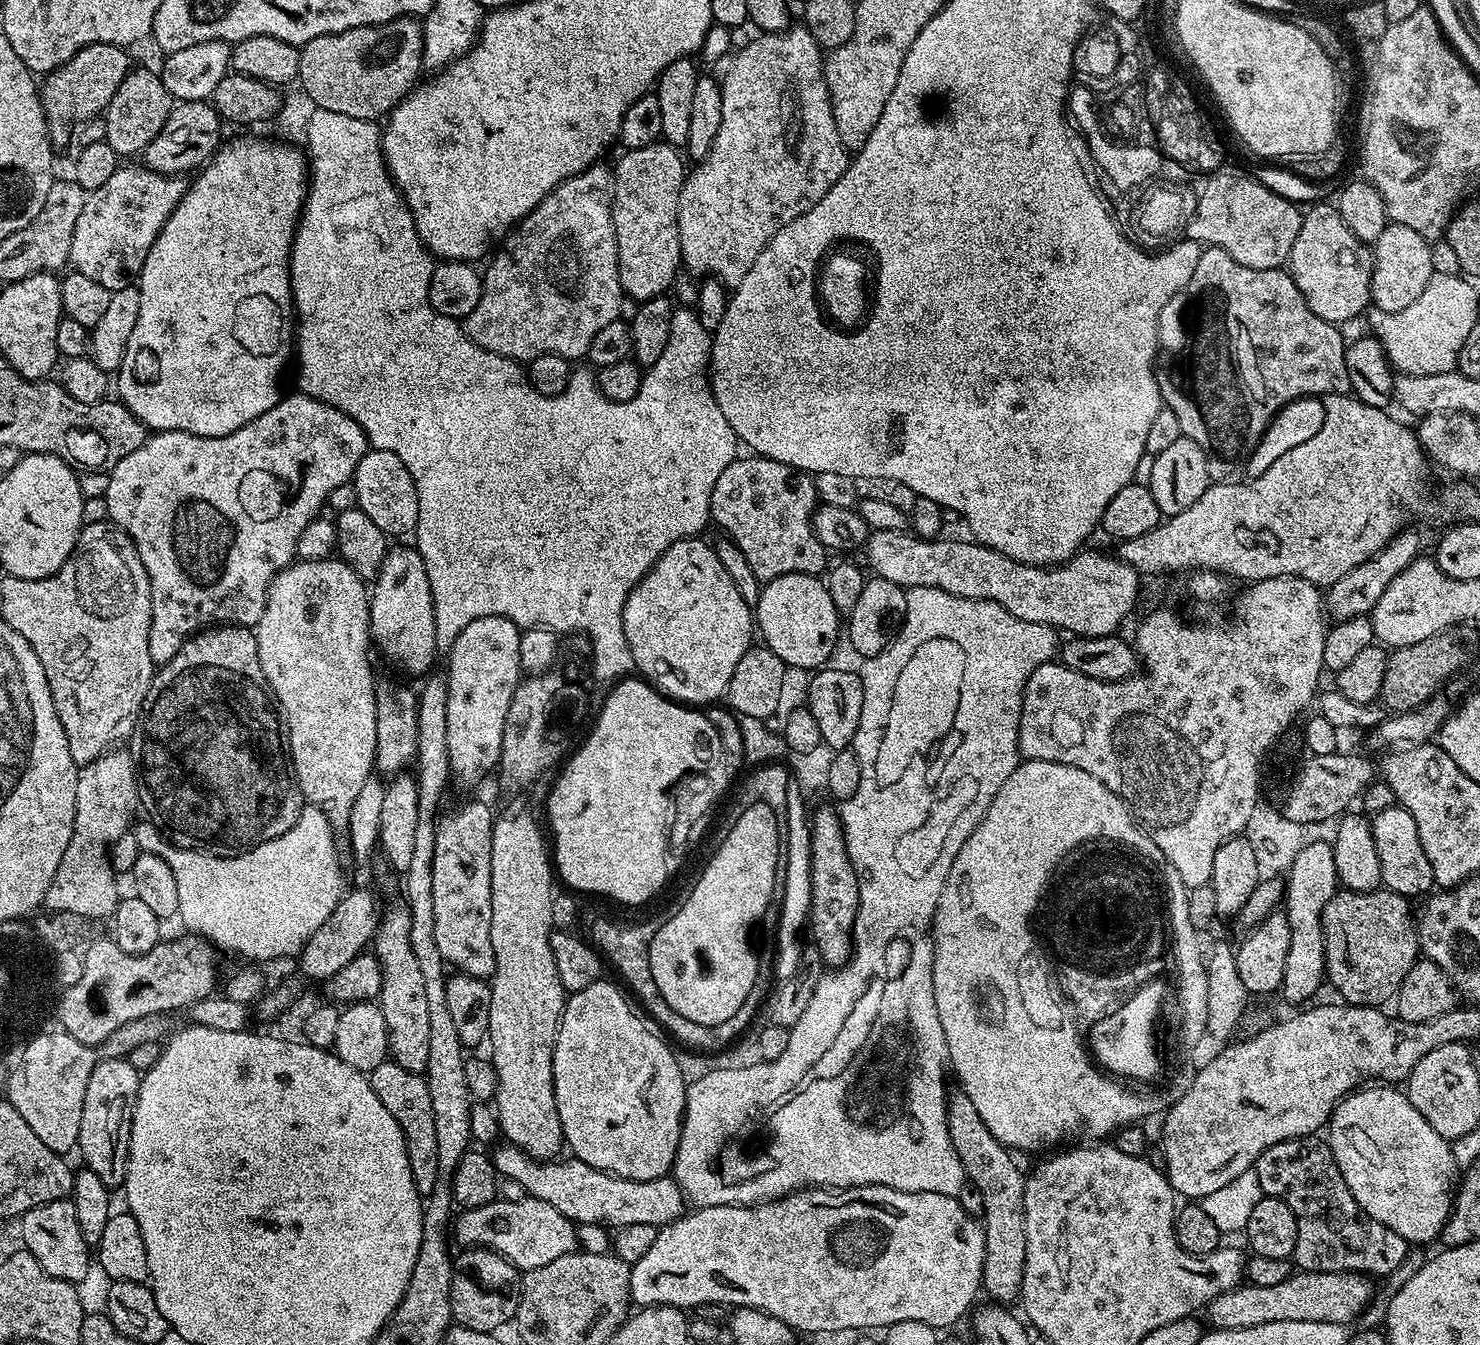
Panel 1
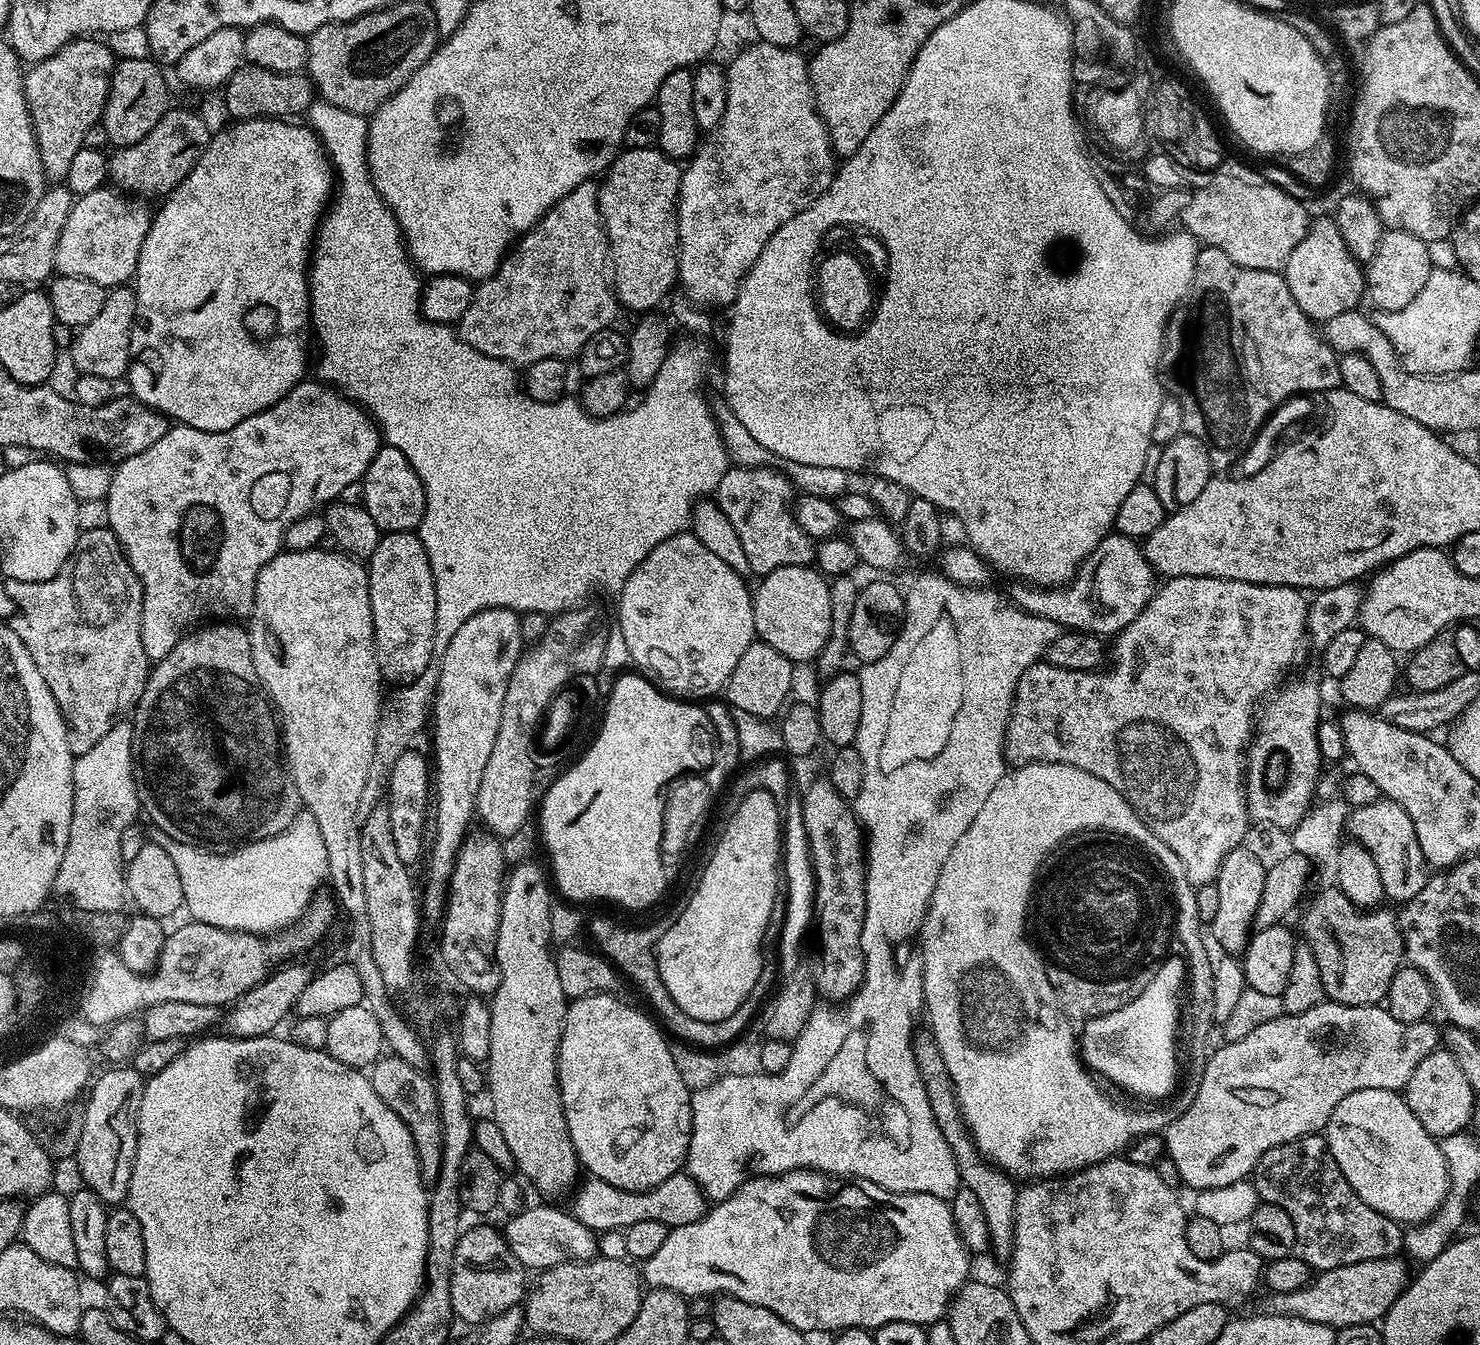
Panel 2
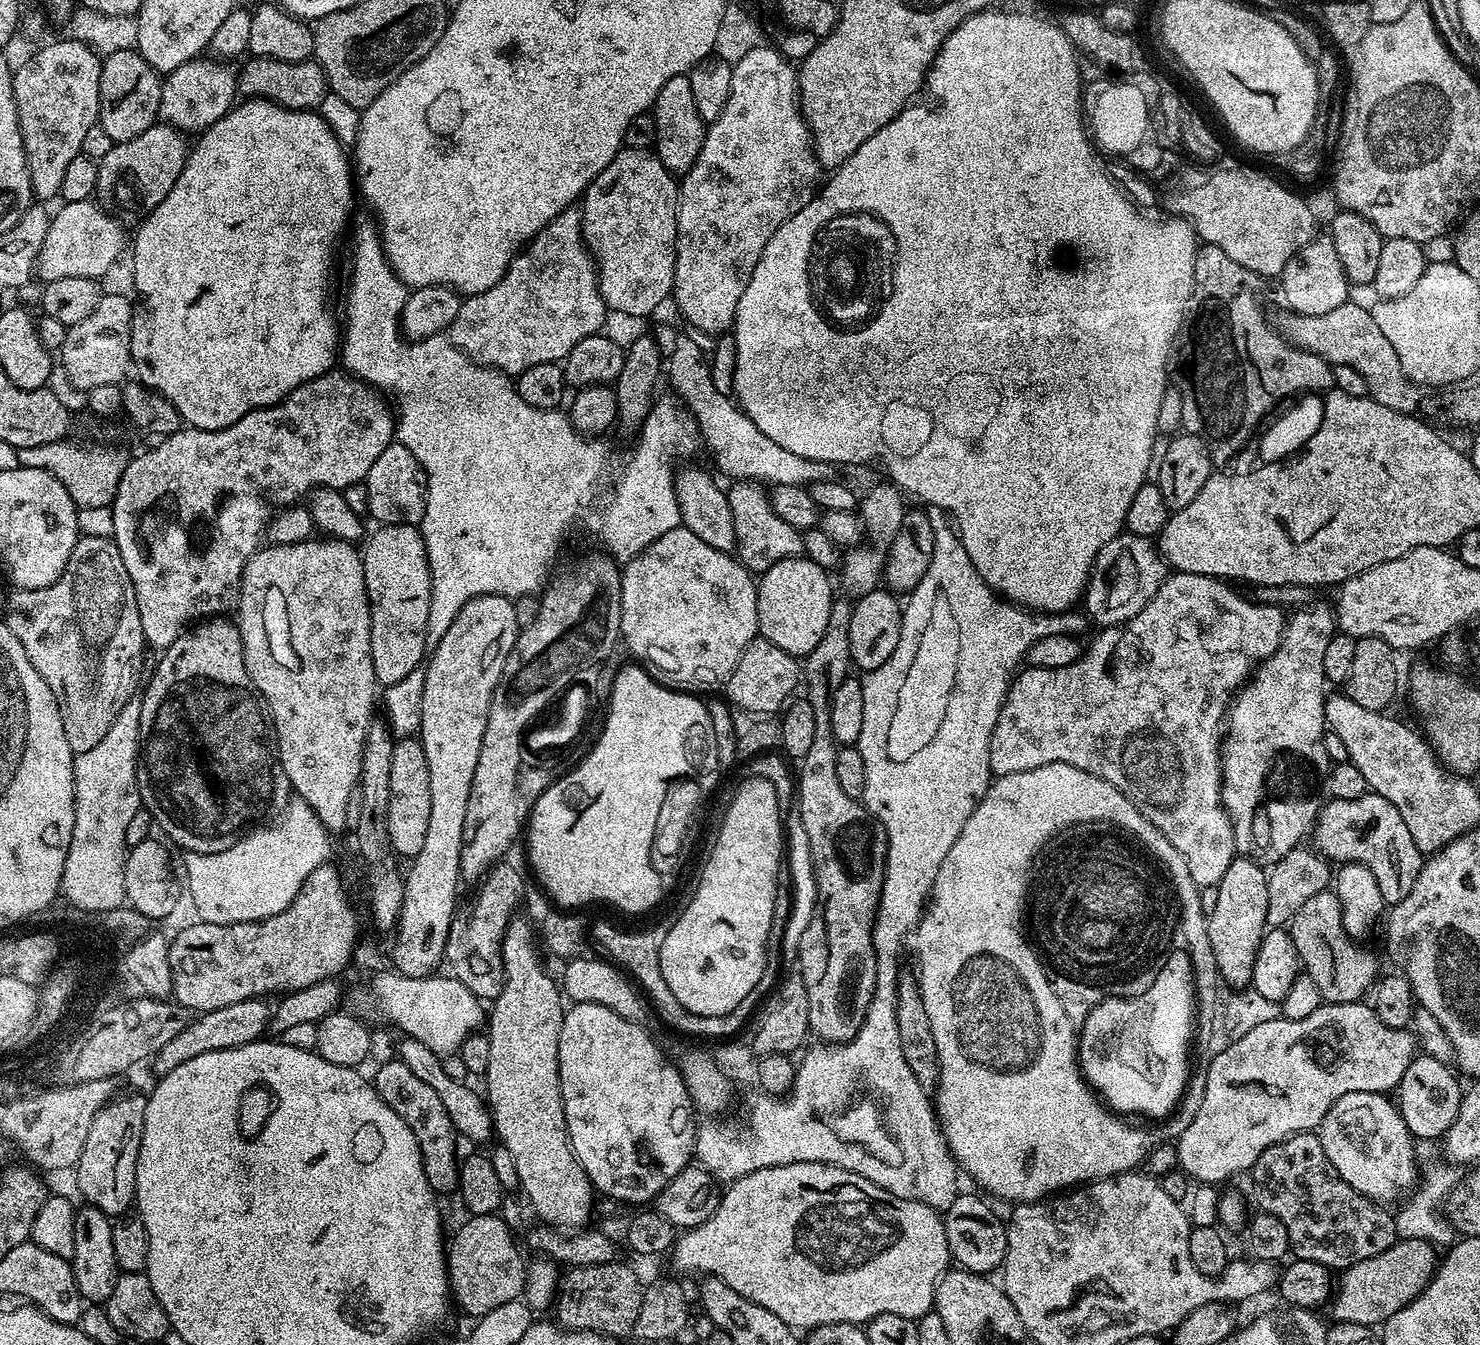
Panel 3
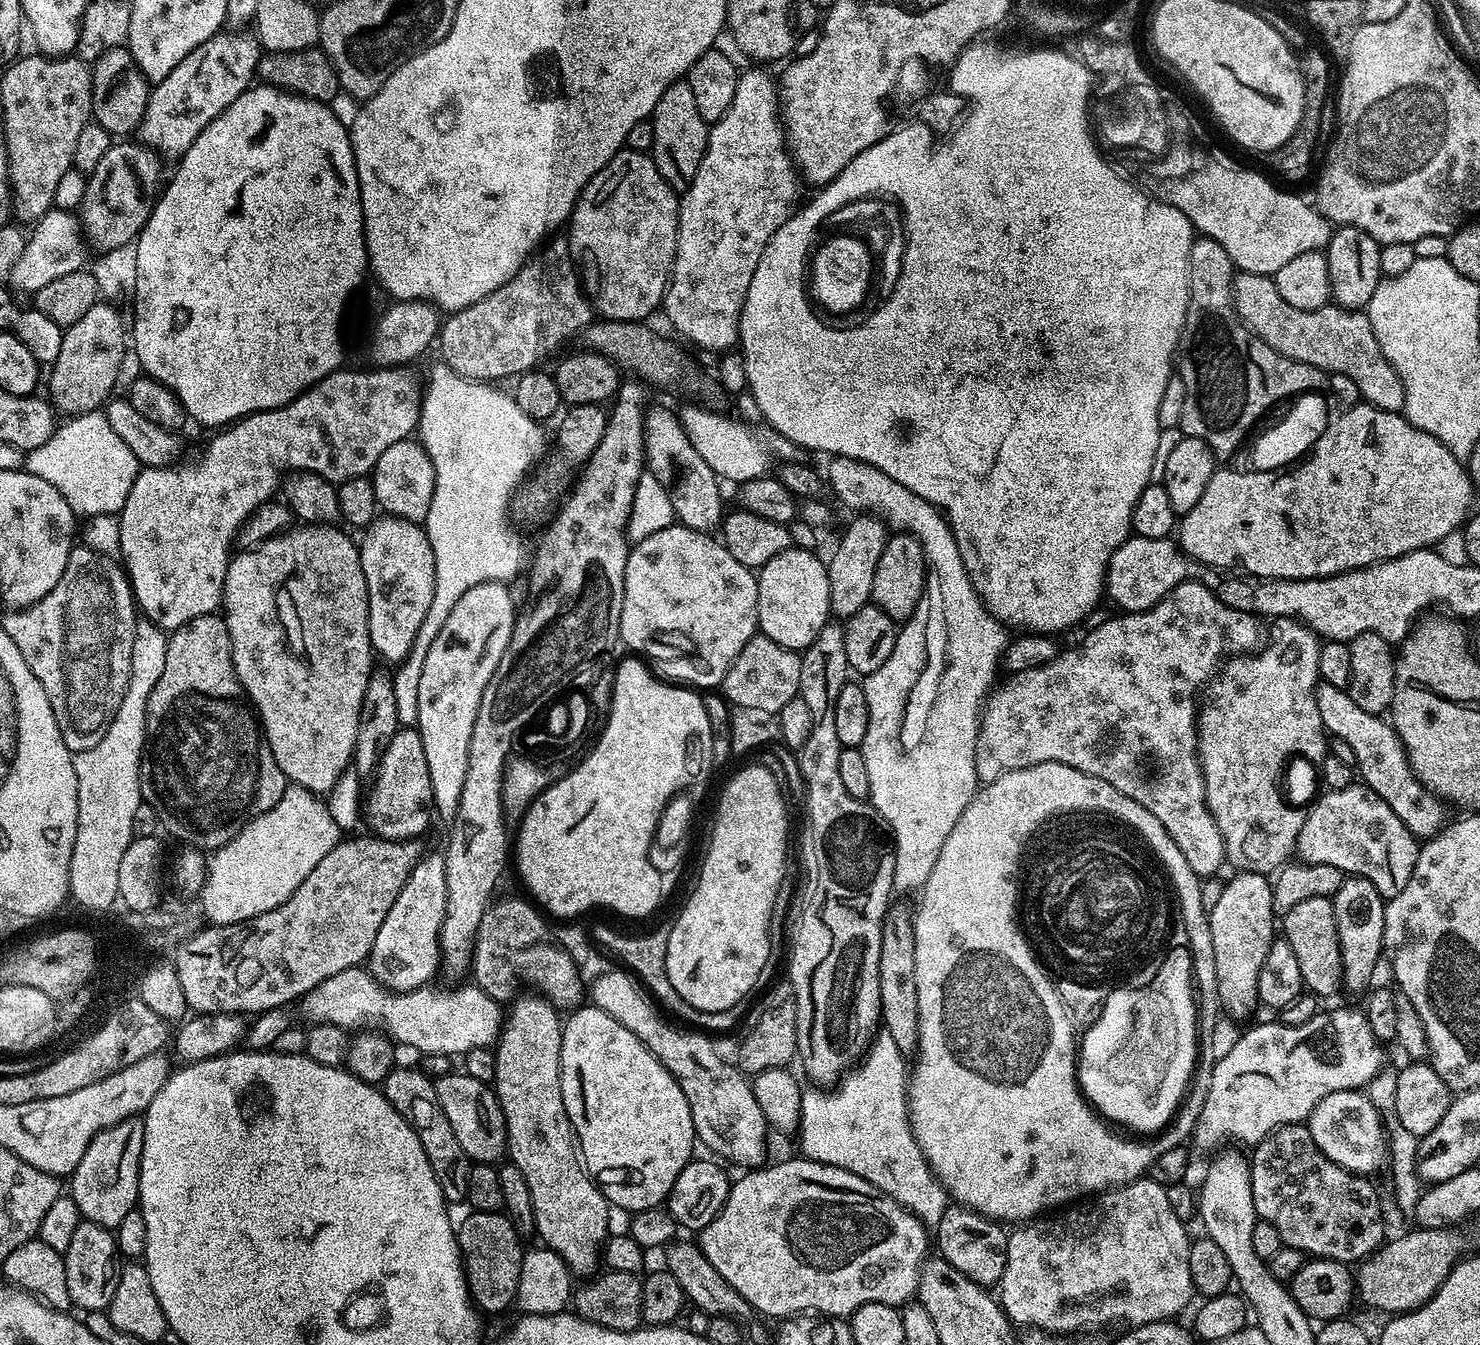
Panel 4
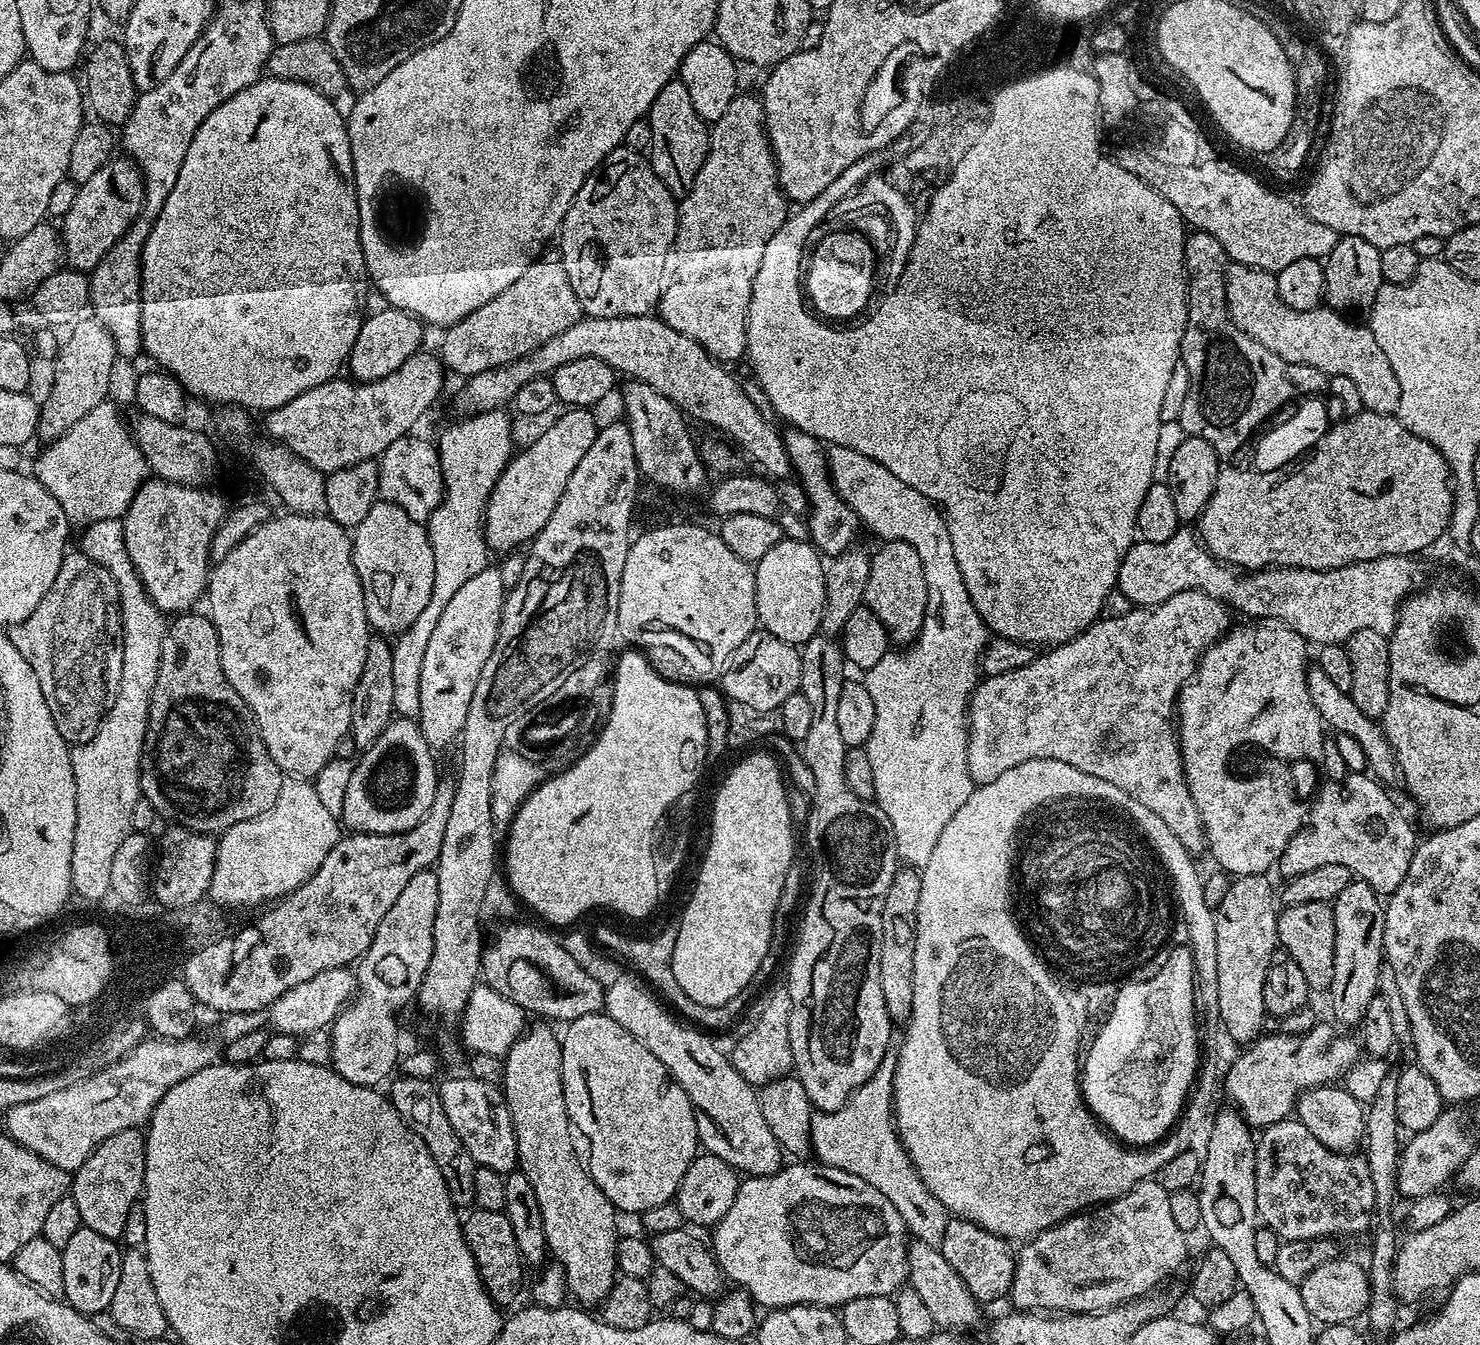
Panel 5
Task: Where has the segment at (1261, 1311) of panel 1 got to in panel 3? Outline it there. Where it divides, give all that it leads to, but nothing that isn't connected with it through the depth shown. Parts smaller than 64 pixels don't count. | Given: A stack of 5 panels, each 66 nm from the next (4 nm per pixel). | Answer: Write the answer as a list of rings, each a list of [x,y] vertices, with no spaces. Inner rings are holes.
[[[1397,1239],[1390,1250],[1382,1250],[1374,1258],[1362,1258],[1362,1262],[1354,1262],[1354,1266],[1339,1273],[1330,1301],[1331,1319],[1341,1324],[1383,1325],[1431,1282],[1437,1263],[1438,1252],[1433,1245],[1422,1240]]]

